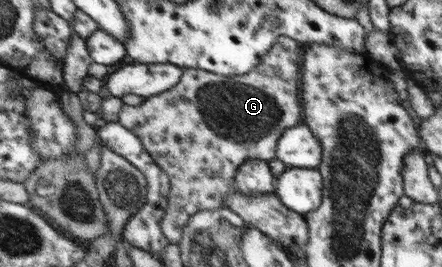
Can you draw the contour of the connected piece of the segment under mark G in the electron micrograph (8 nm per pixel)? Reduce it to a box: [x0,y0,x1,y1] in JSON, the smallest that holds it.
[117,35,302,244]

